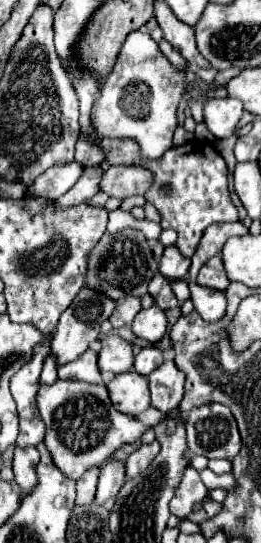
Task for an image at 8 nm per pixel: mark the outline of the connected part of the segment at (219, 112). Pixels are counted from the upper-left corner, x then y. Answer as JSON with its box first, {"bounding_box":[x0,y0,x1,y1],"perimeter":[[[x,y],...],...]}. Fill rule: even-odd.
{"bounding_box":[203,98,243,140],"perimeter":[[[235,98],[209,100],[205,102],[203,114],[205,114],[205,124],[211,130],[211,134],[223,140],[237,132],[237,124],[243,116],[243,104]]]}

